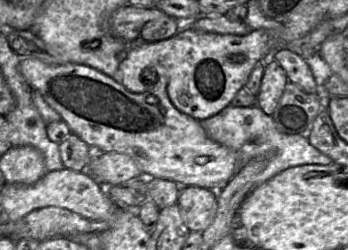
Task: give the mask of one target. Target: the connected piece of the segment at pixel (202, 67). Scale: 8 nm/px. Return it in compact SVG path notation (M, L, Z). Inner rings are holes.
M181 27L168 39L140 42L130 47L119 66L123 75L121 84L132 93L144 93L153 88L156 73L167 75L167 94L172 104L182 113L200 121L229 106L259 60L279 48L284 47L277 47L275 34L265 29L232 35Z

